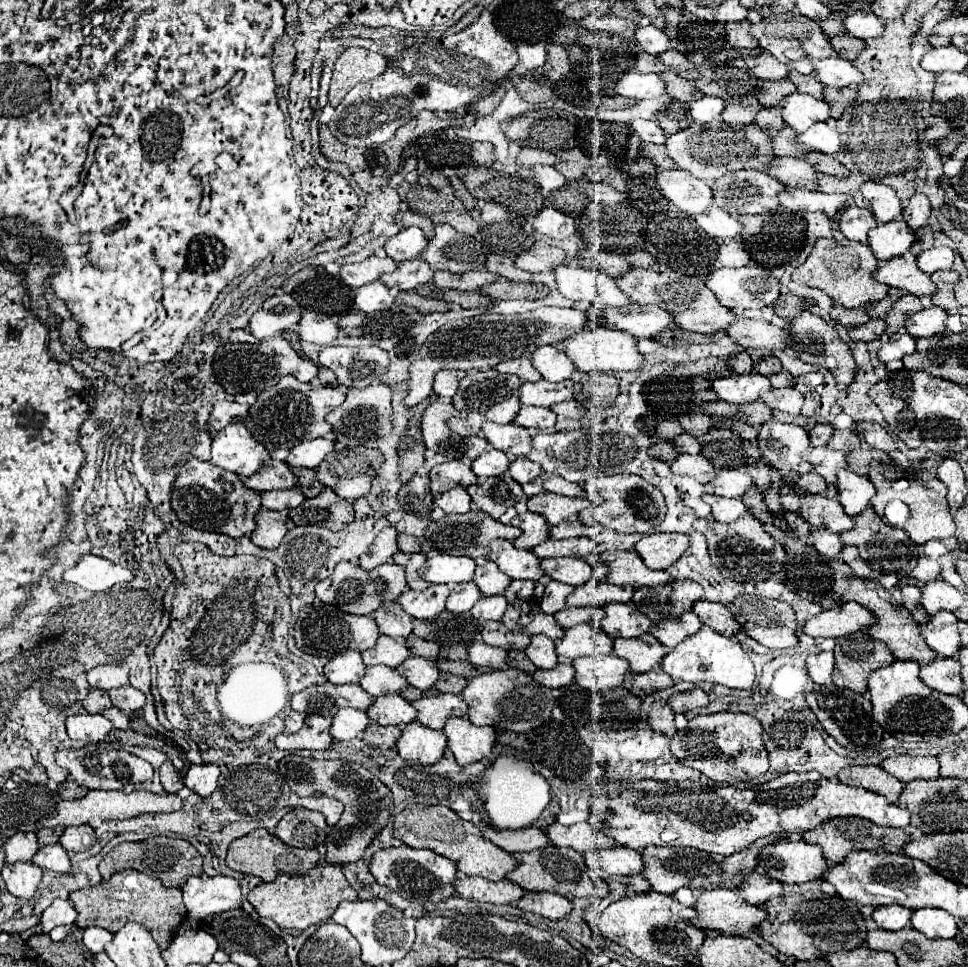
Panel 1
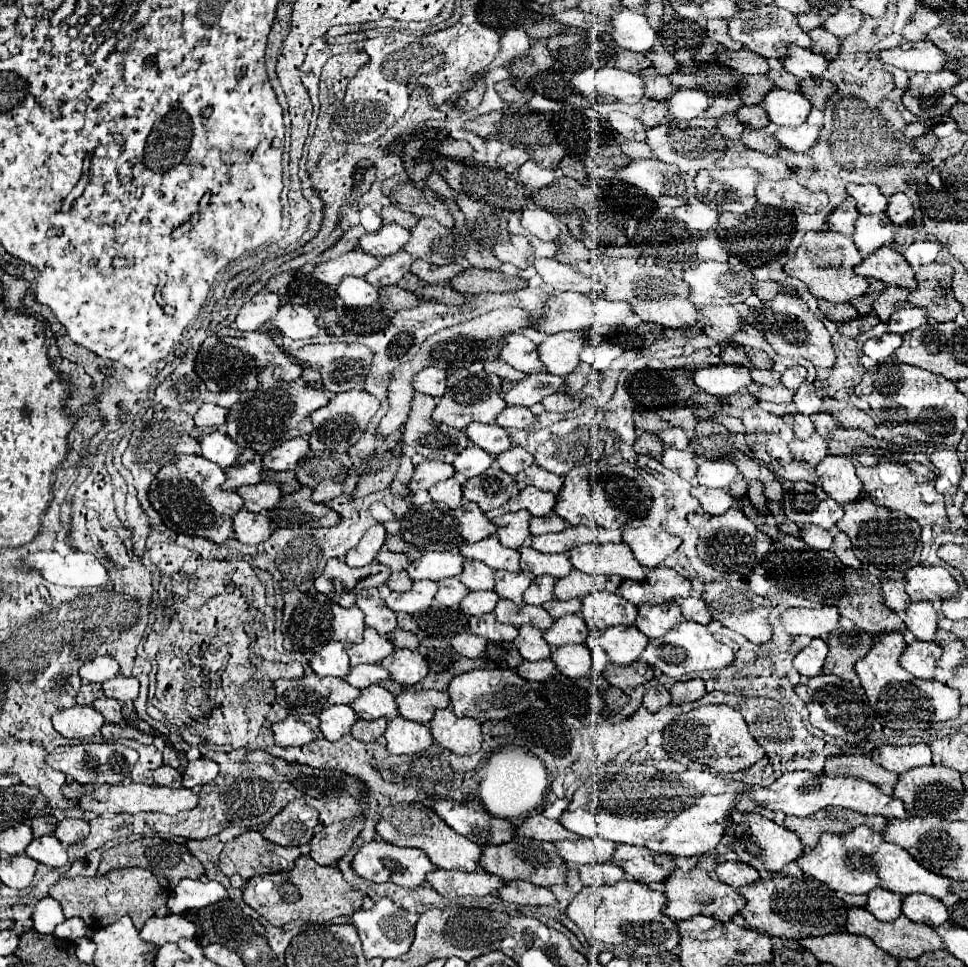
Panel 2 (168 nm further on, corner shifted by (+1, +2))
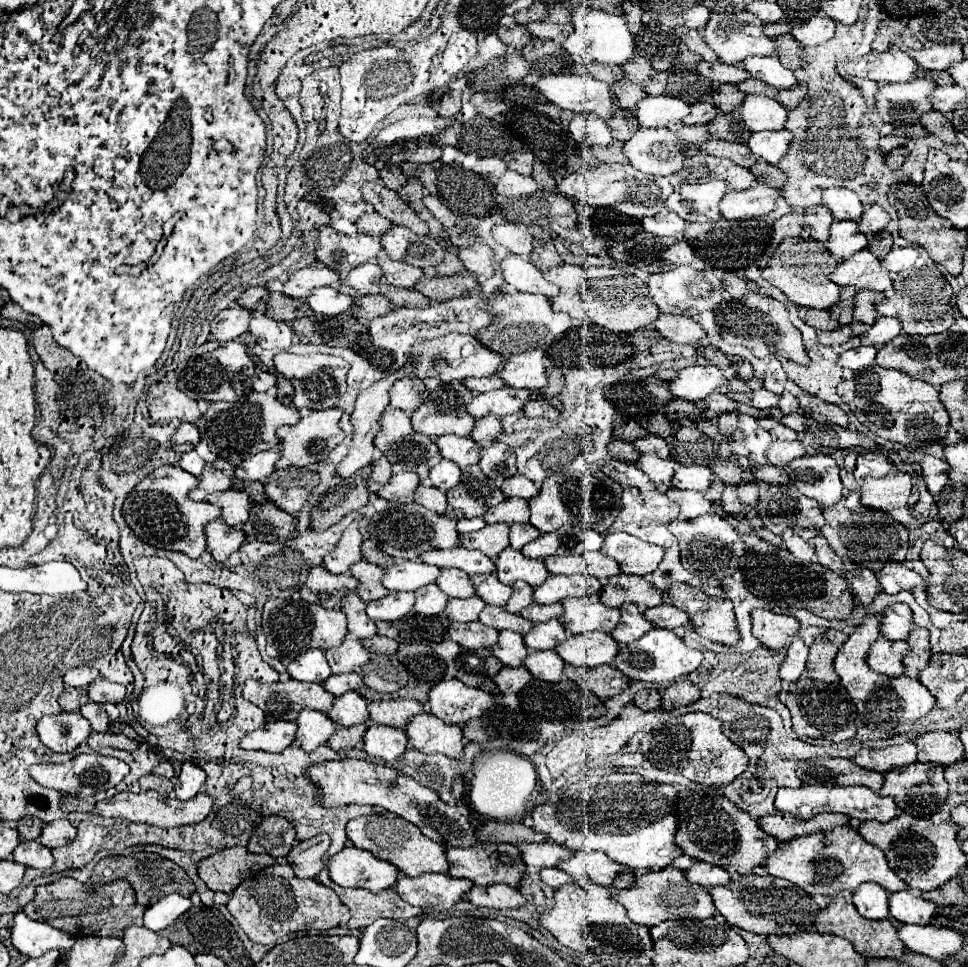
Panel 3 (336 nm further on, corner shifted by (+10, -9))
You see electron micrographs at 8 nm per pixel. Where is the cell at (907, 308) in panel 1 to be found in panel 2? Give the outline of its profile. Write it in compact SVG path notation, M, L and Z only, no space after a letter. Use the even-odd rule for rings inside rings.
M885 287L873 303L873 311L881 321L887 321L897 309L907 303L907 295L909 291L903 287Z

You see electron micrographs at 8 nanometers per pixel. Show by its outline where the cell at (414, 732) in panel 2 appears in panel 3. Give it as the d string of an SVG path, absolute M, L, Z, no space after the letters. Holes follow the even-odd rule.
M372 724L364 736L364 750L372 758L380 758L384 762L394 762L402 758L408 748L408 736L404 730L392 726Z

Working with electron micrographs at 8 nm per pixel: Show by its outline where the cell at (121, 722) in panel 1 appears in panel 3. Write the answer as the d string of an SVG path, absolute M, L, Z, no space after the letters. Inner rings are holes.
M88 702L86 706L80 708L80 714L92 724L94 730L98 730L98 732L108 732L108 714L106 714L106 710L104 710L104 704Z

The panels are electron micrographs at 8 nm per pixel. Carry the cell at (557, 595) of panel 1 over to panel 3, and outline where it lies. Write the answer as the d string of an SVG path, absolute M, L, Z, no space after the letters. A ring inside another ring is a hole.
M518 580L514 582L514 594L510 596L508 604L506 604L506 610L512 612L512 614L520 614L522 608L526 608L528 604L534 602L534 588L530 588L530 584Z

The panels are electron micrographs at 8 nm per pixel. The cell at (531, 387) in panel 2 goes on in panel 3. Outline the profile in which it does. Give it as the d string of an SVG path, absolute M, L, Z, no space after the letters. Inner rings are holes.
M504 386L500 390L490 390L490 392L484 392L484 394L476 394L472 398L472 402L466 406L466 410L474 418L490 416L490 414L496 416L496 418L504 418L508 414L520 412L528 400L532 400L530 390L516 390L516 388Z

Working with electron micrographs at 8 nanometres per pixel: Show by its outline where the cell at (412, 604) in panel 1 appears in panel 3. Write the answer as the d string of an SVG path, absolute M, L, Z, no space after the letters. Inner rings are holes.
M390 592L388 596L374 600L366 606L366 614L376 622L394 622L410 612L414 612L414 592Z

